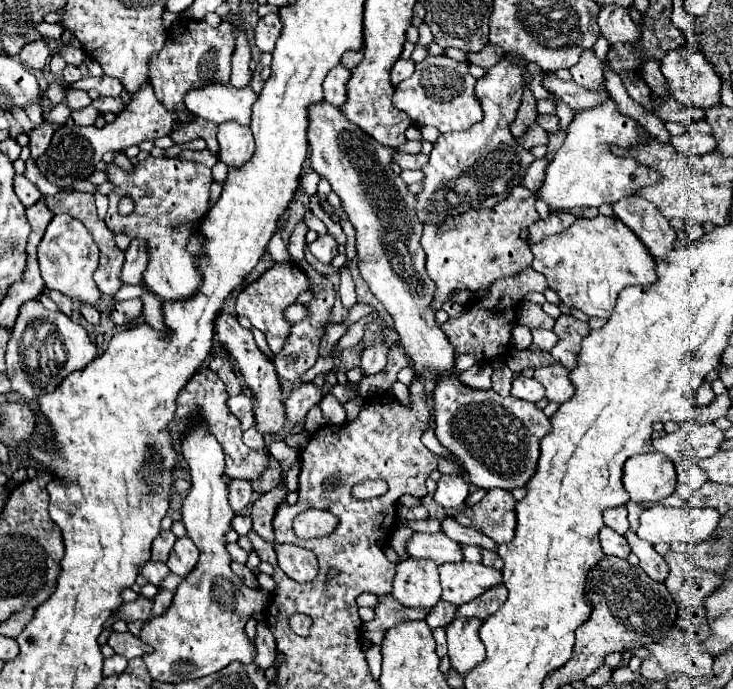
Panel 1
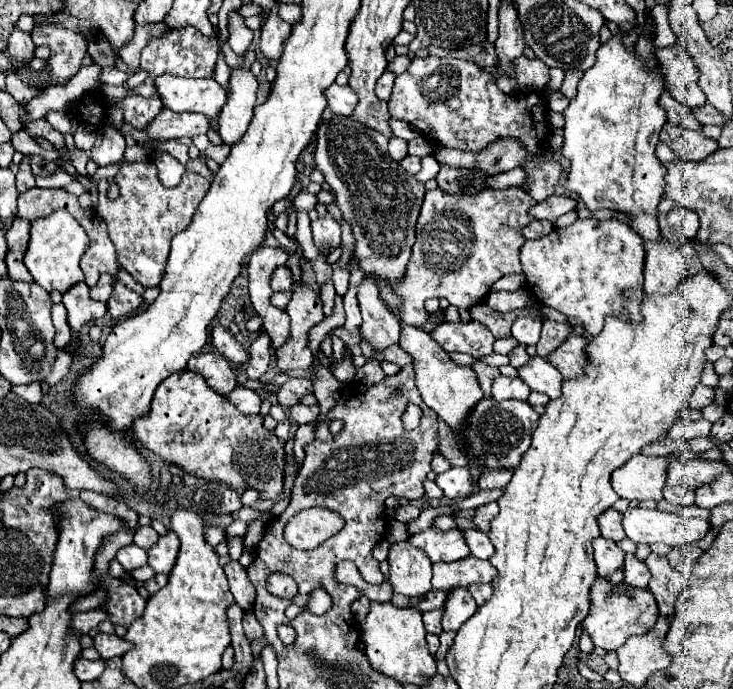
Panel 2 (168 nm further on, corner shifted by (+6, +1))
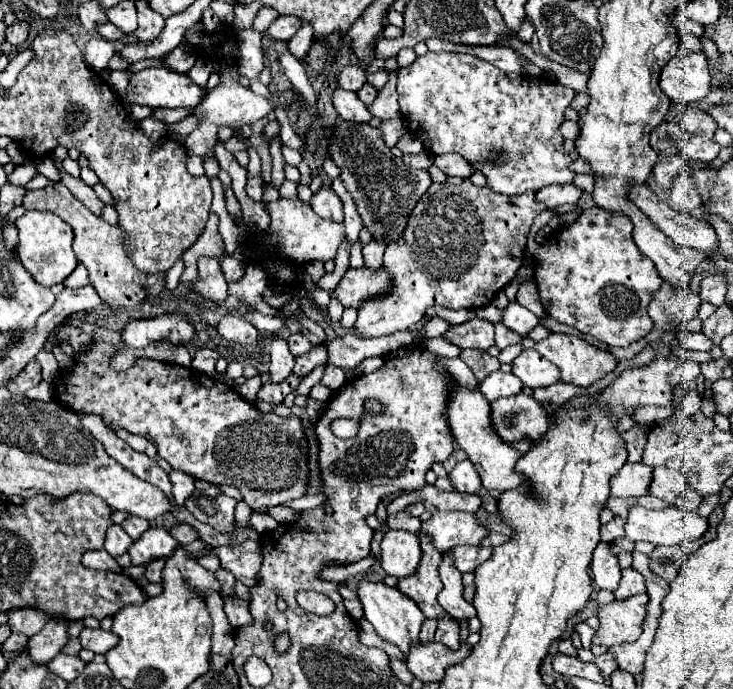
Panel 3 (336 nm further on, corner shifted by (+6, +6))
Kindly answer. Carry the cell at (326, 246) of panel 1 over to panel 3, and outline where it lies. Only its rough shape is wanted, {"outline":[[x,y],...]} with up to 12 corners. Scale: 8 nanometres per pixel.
{"outline":[[321,186],[311,198],[321,218],[343,222],[343,202]]}

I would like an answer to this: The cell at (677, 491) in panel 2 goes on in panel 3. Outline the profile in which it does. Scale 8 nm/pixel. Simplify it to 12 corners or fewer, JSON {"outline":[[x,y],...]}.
{"outline":[[687,488],[677,496],[677,506],[697,512],[701,498]]}

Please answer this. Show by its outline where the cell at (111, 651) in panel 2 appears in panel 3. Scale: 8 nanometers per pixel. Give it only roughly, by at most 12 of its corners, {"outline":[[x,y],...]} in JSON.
{"outline":[[83,628],[81,646],[105,654],[117,636],[101,628]]}

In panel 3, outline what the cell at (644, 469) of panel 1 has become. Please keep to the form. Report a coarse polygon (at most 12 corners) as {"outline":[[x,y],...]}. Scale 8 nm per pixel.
{"outline":[[625,464],[611,478],[611,496],[643,496],[653,470]]}

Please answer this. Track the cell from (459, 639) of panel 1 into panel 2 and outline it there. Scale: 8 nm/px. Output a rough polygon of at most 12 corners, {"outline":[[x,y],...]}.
{"outline":[[467,589],[445,603],[443,631],[457,631],[477,611]]}

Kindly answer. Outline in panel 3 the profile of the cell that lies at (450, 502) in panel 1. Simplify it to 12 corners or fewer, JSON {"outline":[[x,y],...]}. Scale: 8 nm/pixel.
{"outline":[[467,458],[449,474],[457,492],[477,494],[481,478]]}

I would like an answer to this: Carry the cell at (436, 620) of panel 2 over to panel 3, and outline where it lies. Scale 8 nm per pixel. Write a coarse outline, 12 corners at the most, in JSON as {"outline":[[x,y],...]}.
{"outline":[[439,620],[435,642],[459,650],[459,624]]}

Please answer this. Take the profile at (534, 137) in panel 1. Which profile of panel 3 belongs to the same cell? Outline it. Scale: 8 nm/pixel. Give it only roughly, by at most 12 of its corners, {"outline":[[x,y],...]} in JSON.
{"outline":[[435,156],[447,176],[469,178],[475,172],[463,156]]}

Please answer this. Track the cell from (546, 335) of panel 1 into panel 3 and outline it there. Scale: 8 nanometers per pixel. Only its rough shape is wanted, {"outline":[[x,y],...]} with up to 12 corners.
{"outline":[[519,302],[507,304],[501,322],[519,336],[539,324]]}

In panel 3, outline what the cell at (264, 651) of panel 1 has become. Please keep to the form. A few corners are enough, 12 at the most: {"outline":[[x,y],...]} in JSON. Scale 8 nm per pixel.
{"outline":[[221,592],[223,610],[233,628],[251,624],[249,606]]}

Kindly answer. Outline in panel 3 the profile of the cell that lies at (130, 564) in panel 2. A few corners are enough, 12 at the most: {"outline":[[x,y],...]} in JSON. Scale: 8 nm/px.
{"outline":[[119,524],[109,526],[105,550],[113,558],[125,554],[133,540]]}

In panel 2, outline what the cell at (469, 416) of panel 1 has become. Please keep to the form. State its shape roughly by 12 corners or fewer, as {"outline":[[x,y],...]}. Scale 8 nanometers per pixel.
{"outline":[[481,399],[459,431],[481,473],[515,469],[539,415]]}

